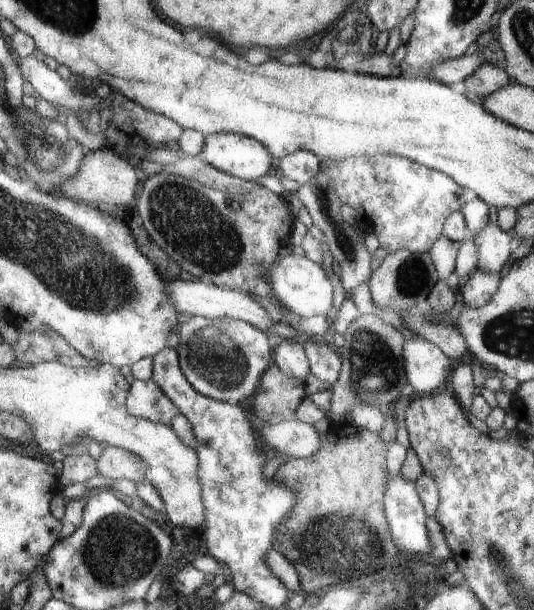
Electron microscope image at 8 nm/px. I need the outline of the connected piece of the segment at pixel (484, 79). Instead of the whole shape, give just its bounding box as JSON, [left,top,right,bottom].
[463,61,508,100]

